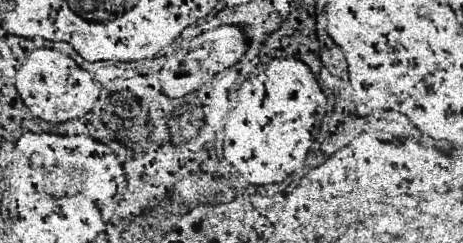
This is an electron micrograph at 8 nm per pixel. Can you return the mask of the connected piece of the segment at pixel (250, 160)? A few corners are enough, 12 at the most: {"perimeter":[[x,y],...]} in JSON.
{"perimeter":[[300,60],[246,78],[224,160],[280,184],[310,150],[328,100]]}

